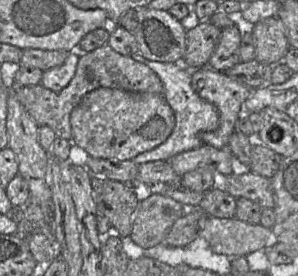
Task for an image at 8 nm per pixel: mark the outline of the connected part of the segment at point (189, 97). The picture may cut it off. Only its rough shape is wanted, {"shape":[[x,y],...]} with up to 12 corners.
{"shape":[[130,57],[164,85],[176,119],[162,144],[137,155],[139,165],[168,160],[203,145],[219,113],[191,84],[183,63]]}

